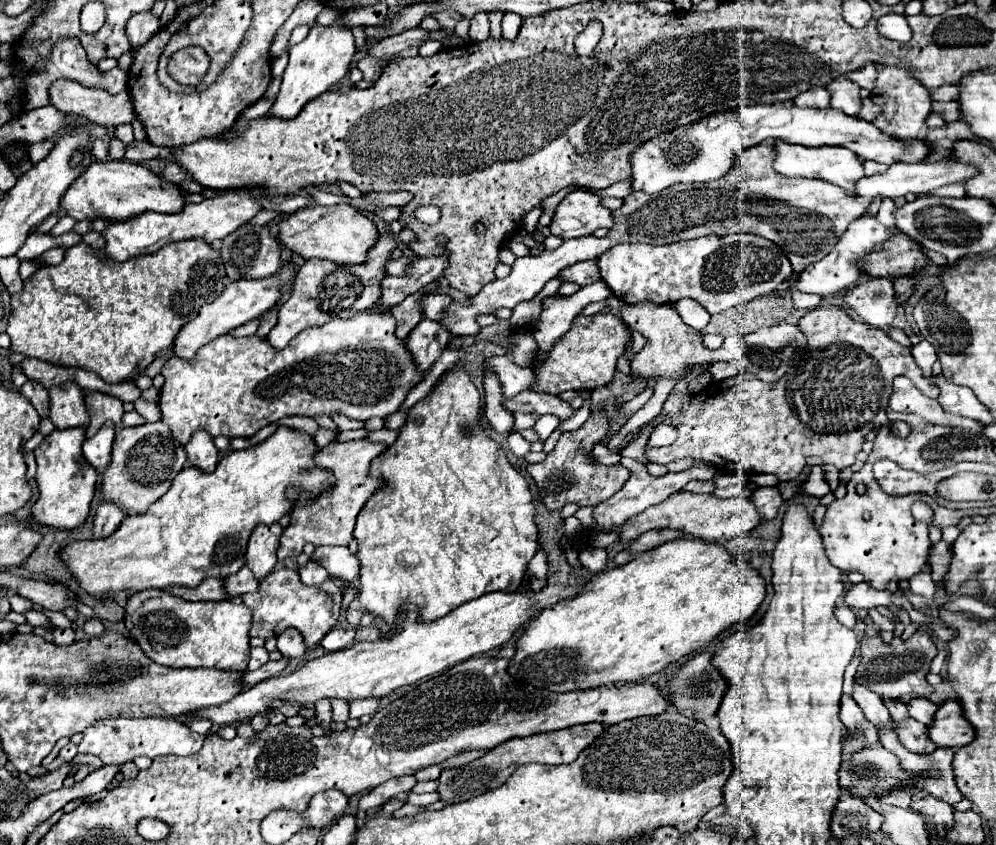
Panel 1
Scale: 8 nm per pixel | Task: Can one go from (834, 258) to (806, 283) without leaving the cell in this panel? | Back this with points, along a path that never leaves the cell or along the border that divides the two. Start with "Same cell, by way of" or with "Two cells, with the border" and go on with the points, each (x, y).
Same cell, by way of (819, 271)

